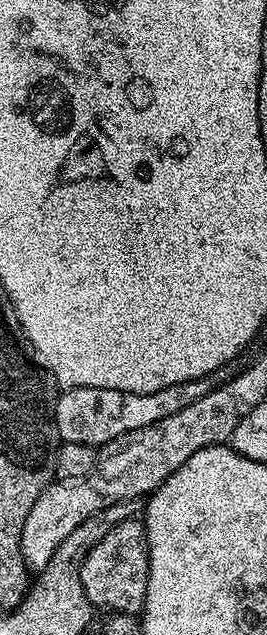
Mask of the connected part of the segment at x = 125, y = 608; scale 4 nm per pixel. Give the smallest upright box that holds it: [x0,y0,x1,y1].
[81,518,149,616]

